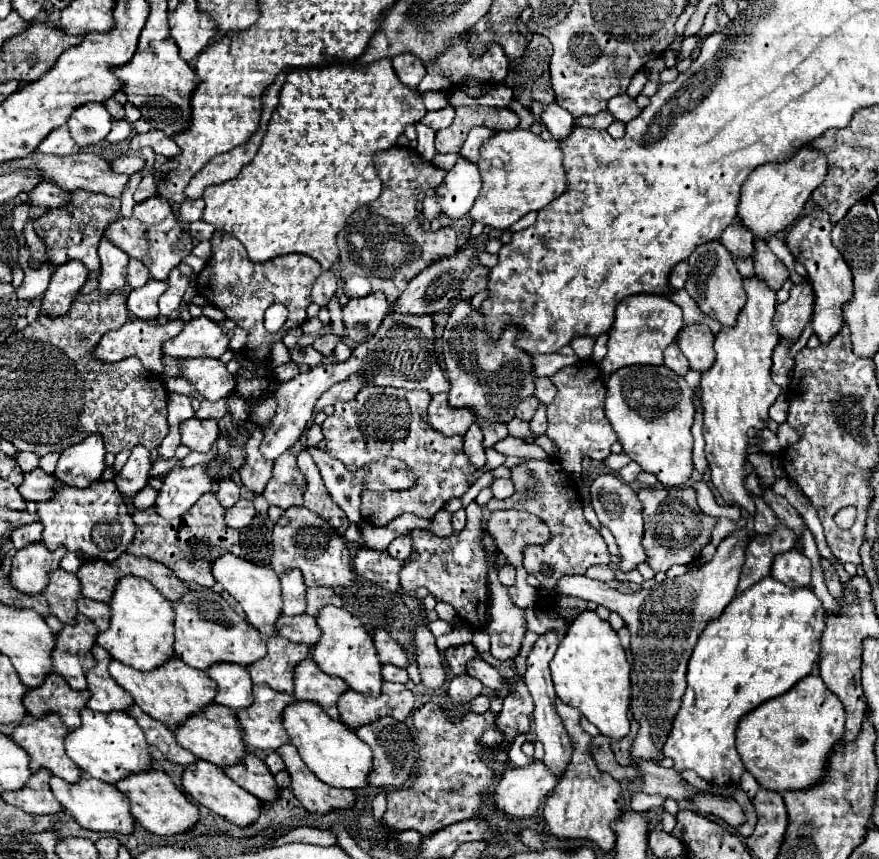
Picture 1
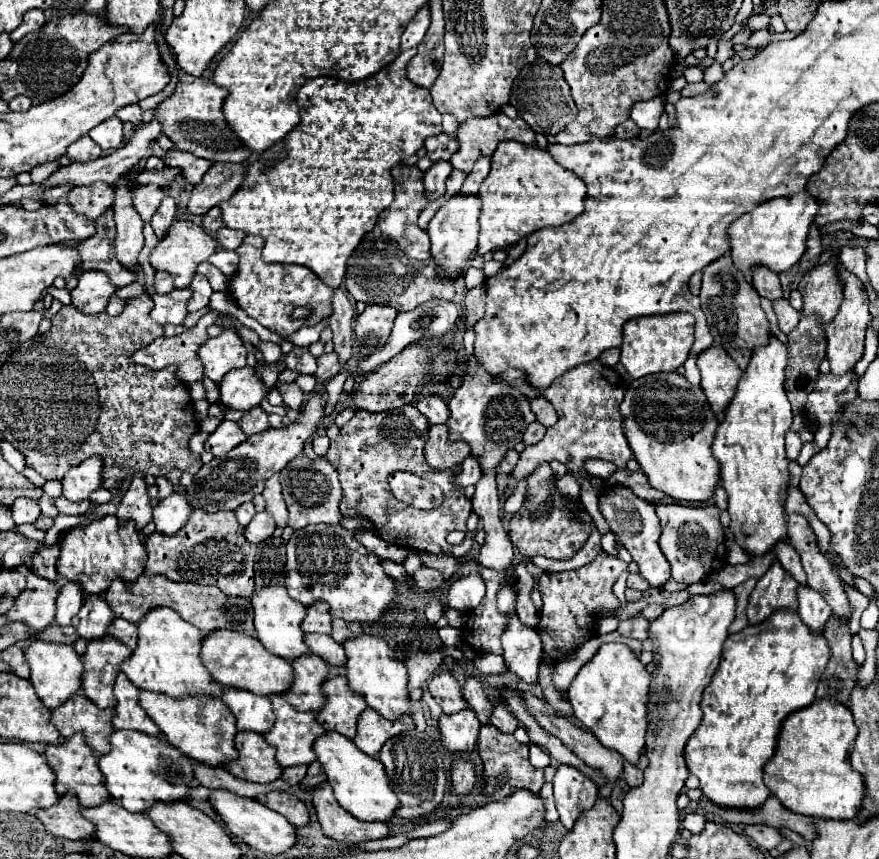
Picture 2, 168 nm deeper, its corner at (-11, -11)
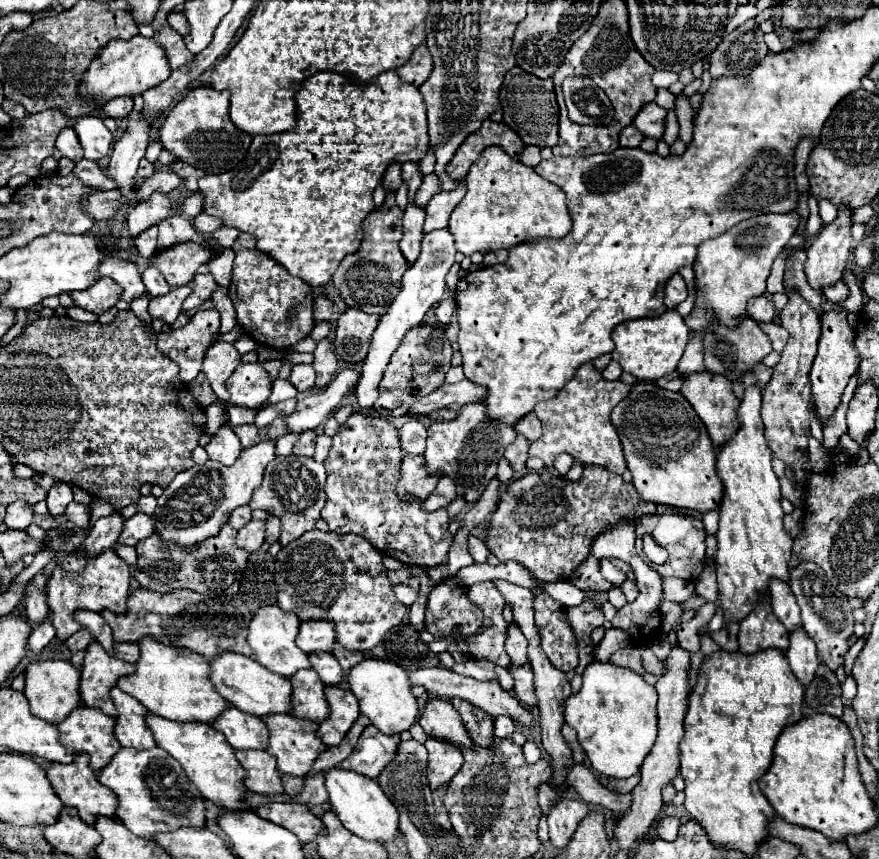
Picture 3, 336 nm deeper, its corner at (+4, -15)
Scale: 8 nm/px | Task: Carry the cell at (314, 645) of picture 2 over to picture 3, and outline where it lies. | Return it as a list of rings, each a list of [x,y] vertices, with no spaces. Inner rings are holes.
[[[318,651],[308,655],[308,661],[324,685],[338,685],[344,681],[344,671],[332,653]]]

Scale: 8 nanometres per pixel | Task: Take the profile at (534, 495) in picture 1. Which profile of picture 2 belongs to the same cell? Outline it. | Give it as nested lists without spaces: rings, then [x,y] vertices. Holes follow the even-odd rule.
[[[607,553],[597,555],[589,565],[569,573],[543,573],[539,579],[539,591],[543,597],[541,623],[537,627],[543,643],[543,661],[563,661],[571,657],[587,639],[595,635],[595,621],[599,615],[607,615],[621,607],[613,595],[613,583],[628,568],[621,559],[609,557]]]

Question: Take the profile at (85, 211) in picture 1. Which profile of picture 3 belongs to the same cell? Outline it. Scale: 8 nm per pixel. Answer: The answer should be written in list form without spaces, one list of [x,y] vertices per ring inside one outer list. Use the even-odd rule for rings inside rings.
[[[106,255],[98,265],[98,273],[114,279],[122,287],[122,295],[120,295],[122,301],[132,301],[134,297],[146,295],[144,283],[140,279],[140,271],[132,261],[124,261],[116,255]]]

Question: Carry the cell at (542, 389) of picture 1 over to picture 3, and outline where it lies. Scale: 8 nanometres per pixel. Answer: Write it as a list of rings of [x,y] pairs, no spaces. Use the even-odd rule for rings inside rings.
[[[528,413],[524,415],[520,421],[516,421],[516,431],[522,433],[528,441],[536,441],[542,435],[542,423],[536,417],[536,413]]]

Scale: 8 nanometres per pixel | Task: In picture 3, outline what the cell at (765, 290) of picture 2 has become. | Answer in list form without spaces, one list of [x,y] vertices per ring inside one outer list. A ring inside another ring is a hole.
[[[758,295],[758,297],[748,299],[748,315],[758,323],[760,321],[772,321],[776,317],[776,309],[766,295]]]

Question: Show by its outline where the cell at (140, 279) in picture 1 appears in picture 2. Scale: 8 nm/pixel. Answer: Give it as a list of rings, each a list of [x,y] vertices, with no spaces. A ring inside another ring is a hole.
[[[157,271],[155,273],[155,289],[157,289],[157,293],[171,293],[175,289],[171,275],[167,275],[165,271]]]

